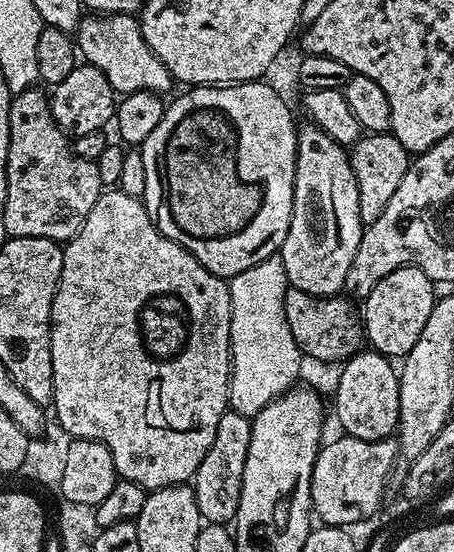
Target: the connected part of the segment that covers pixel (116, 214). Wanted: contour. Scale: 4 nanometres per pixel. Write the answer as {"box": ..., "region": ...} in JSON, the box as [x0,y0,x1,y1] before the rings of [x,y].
{"box":[50,188,232,492],"region":[[[108,188],[101,193],[94,208],[90,208],[90,216],[86,216],[77,234],[68,239],[63,252],[62,272],[52,301],[52,339],[50,340],[54,372],[51,405],[56,406],[56,418],[60,421],[61,428],[68,433],[69,439],[85,438],[106,444],[106,448],[110,448],[110,456],[114,456],[117,475],[143,486],[149,492],[187,483],[196,477],[198,464],[202,464],[206,452],[210,452],[210,444],[214,444],[214,432],[218,428],[218,420],[222,420],[225,410],[229,409],[228,380],[232,372],[232,341],[230,340],[232,305],[228,282],[208,271],[189,250],[167,238],[156,226],[153,215],[145,208],[143,201],[127,195],[119,188]]]}

